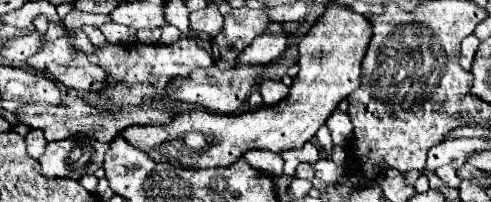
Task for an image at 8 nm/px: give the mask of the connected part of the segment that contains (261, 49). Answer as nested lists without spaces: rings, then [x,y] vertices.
[[[281,32],[281,34],[261,34],[251,42],[251,46],[247,46],[241,52],[239,64],[235,64],[235,68],[245,68],[249,64],[267,64],[267,62],[275,60],[277,56],[281,56],[285,46],[287,46],[285,32]]]

